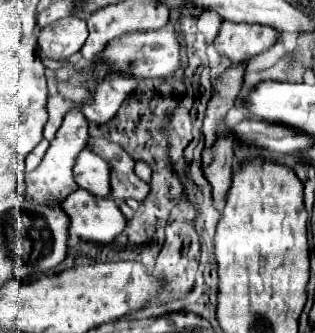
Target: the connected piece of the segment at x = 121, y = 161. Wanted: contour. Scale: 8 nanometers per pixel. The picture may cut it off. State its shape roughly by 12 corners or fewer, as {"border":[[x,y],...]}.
{"border":[[90,138],[88,150],[108,160],[112,196],[142,202],[150,186],[134,172],[128,152]]}

